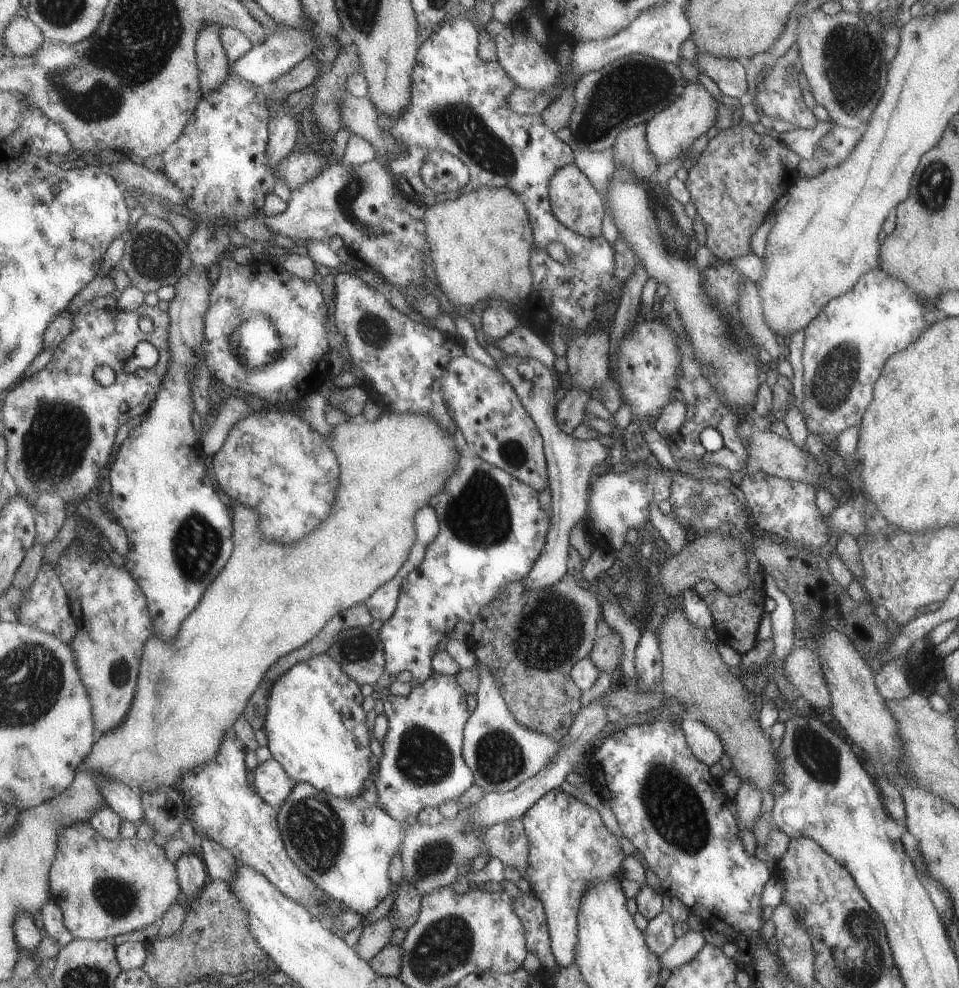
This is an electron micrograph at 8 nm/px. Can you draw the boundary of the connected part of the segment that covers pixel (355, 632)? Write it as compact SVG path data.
M370 625L340 630L324 654L332 657L344 673L361 686L373 686L384 672L384 652L378 630Z

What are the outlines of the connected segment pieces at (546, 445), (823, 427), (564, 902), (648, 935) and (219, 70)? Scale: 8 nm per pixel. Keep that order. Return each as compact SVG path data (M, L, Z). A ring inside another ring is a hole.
M495 354L495 357L496 369L508 380L526 413L533 419L542 438L542 449L546 460L548 486L551 494L549 508L551 522L548 528L548 538L545 539L539 558L533 563L532 570L521 580L524 589L541 590L559 580L566 573L567 554L569 554L567 535L569 530L581 521L588 511L587 493L593 467L597 463L607 460L611 454L609 448L603 447L597 439L576 439L558 429L554 419L556 400L553 397L557 382L546 366L532 358L498 354Z
M878 266L861 275L855 286L845 294L832 298L817 314L816 318L804 328L804 347L801 355L803 369L803 414L807 417L806 429L817 434L832 450L836 436L849 426L859 426L864 412L873 400L873 388L881 367L897 350L903 350L915 342L927 330L923 318L923 306L917 295L903 282L889 276Z
M559 787L541 795L520 818L528 844L528 867L521 874L542 904L550 949L559 968L573 962L576 954L576 916L587 883L618 874L623 852L615 836L607 832L599 814L563 794Z
M661 911L646 922L642 935L647 948L653 954L659 956L673 944L673 922L673 918L666 911Z
M222 24L205 25L197 39L196 53L201 69L203 93L214 89L229 72L230 58L222 41Z

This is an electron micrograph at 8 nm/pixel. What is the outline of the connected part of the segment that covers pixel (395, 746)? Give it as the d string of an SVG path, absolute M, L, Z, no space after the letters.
M432 673L423 683L412 684L406 696L383 694L383 714L388 725L380 743L381 758L375 763L375 772L371 780L376 788L376 805L384 809L395 820L411 824L424 807L437 808L439 802L454 800L472 785L472 771L461 760L461 730L468 720L465 708L465 691L457 686L455 677Z

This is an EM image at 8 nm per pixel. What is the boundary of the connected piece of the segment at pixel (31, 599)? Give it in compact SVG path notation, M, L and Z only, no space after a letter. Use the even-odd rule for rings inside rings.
M42 563L34 582L32 585L29 585L29 593L22 602L18 620L25 626L29 625L30 627L48 632L60 638L63 642L70 643L79 630L79 624L76 619L72 613L68 592L56 568Z

